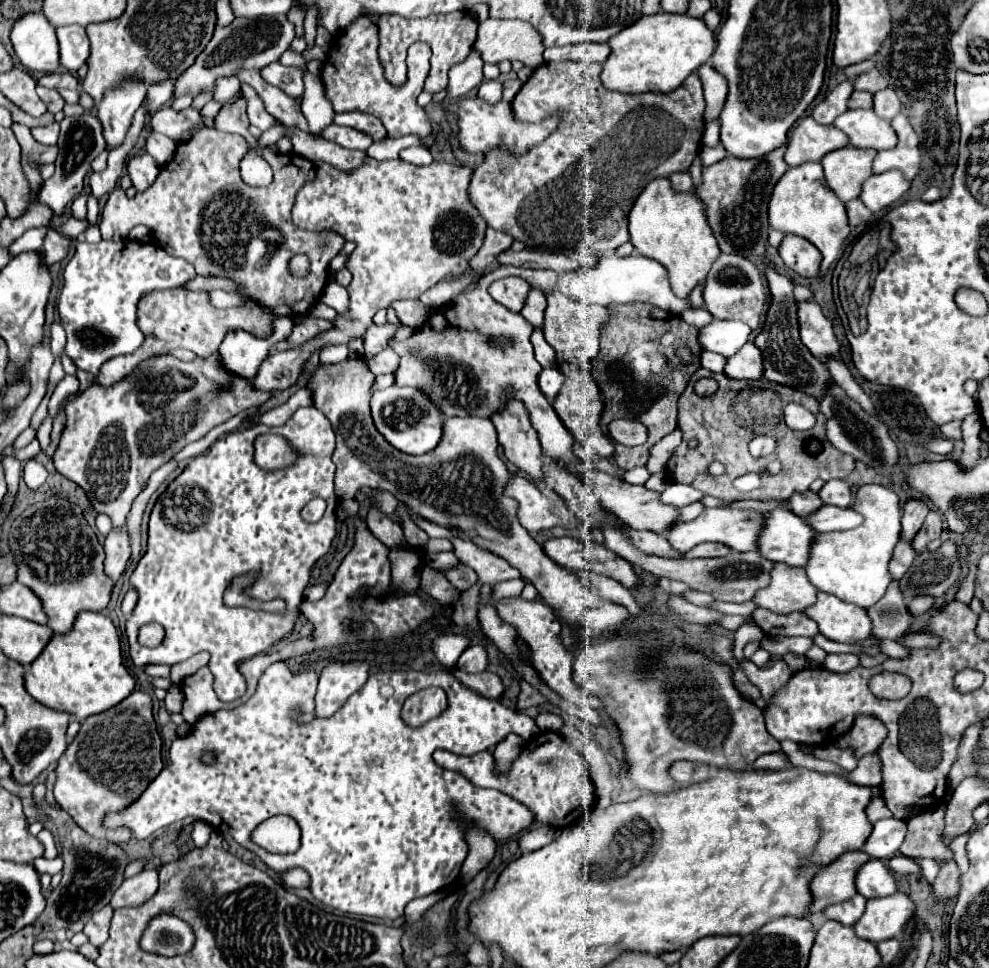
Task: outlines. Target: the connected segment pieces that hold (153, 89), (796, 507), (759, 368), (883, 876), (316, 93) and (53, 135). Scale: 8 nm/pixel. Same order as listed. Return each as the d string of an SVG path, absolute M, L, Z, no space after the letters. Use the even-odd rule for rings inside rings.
M167 78L167 80L161 80L157 84L149 84L147 88L147 104L149 104L149 114L157 112L159 106L163 106L165 102L171 100L173 96L173 84L175 84L175 78Z
M807 490L805 494L793 494L787 500L787 504L789 504L789 510L793 510L793 514L797 514L801 518L803 516L809 516L811 512L815 512L817 508L823 506L821 498L815 492L811 492L811 490Z
M749 340L737 354L727 358L725 364L725 374L729 374L729 378L737 378L737 380L759 380L763 378L763 358L759 348L753 344L753 340Z
M867 860L855 876L855 888L865 898L877 898L877 896L889 896L897 892L895 880L891 870L881 860Z
M307 72L303 82L305 82L305 92L303 92L301 110L305 120L309 122L309 132L313 136L321 136L321 132L333 124L335 112L331 108L331 102L327 102L323 94L323 86L317 74Z
M53 122L53 124L49 124L49 126L37 126L37 128L33 128L33 136L35 136L35 140L45 142L45 144L57 144L59 124Z

